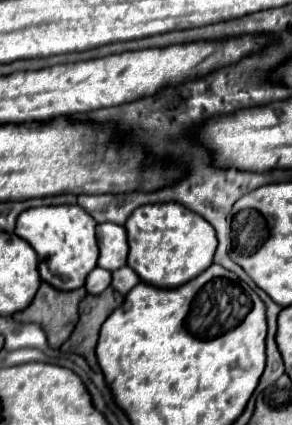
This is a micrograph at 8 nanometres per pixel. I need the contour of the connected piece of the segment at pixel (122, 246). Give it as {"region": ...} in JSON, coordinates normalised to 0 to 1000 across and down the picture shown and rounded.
{"region":[[[342,525],[336,529],[336,576],[342,576],[342,609],[336,609],[342,628],[370,638],[397,638],[432,624],[438,558],[418,529]]]}

